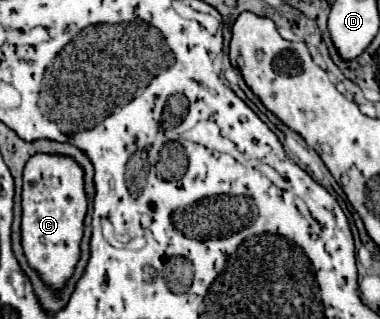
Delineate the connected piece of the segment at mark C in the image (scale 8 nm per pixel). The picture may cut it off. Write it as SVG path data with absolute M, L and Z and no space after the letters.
M36 153L28 159L22 175L22 249L28 265L50 291L62 293L76 269L86 211L84 169L72 157Z

